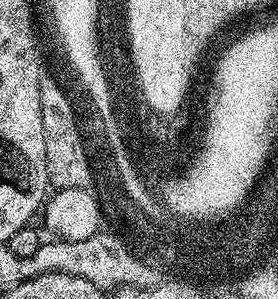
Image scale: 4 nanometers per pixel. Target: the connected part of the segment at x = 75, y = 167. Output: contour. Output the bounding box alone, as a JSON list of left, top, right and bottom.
[39,74,94,189]

